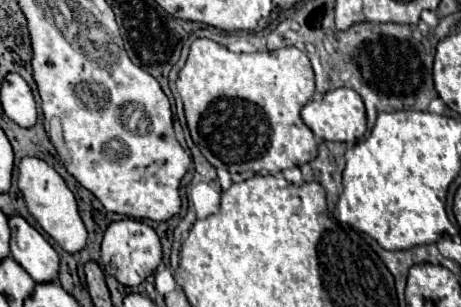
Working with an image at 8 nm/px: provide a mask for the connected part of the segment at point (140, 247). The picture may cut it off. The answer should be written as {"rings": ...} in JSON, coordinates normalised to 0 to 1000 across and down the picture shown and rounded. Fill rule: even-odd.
{"rings":[[[260,713],[234,733],[221,779],[221,857],[234,889],[243,889],[256,922],[291,935],[308,922],[351,850],[351,805],[338,752],[299,713]]]}

